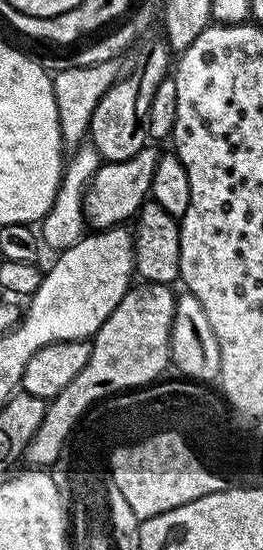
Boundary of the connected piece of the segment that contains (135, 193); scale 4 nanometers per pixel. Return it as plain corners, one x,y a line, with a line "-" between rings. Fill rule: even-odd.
146,145
127,161
102,162
98,167
85,189
85,222
93,231
106,231
132,220
150,198
151,177
159,158
159,151
153,147

